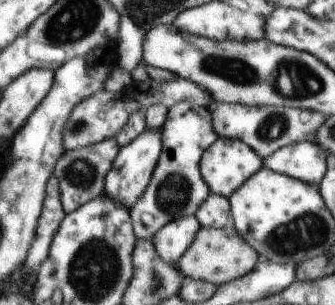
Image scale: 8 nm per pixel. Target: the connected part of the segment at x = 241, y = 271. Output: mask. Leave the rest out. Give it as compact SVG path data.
M232 225L223 229L201 226L195 239L187 251L179 257L175 266L184 276L203 280L218 287L249 273L255 267L258 256L257 251L235 231Z

